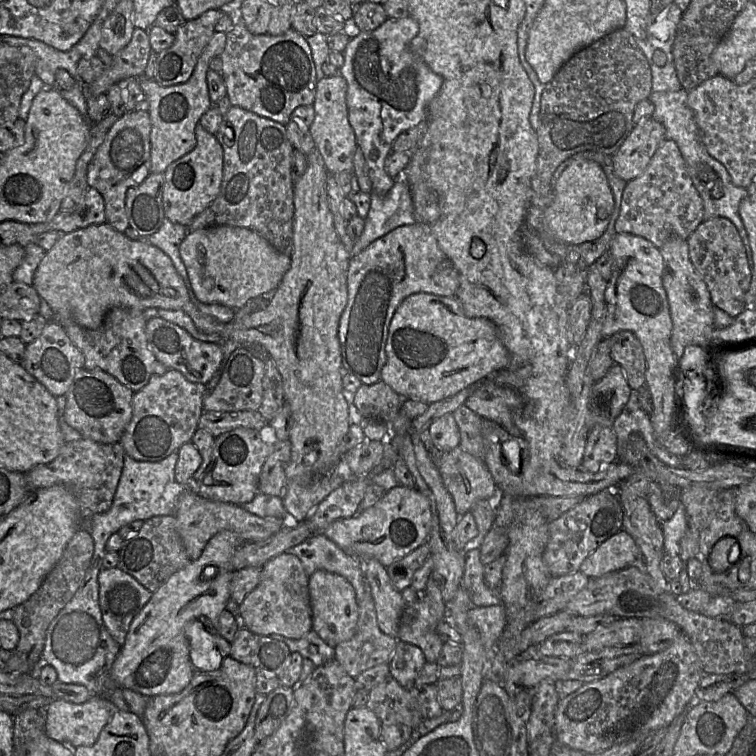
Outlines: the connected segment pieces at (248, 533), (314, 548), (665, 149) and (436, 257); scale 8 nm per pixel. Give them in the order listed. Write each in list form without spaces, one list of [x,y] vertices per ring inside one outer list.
[[[191,489],[185,490],[178,498],[176,530],[180,535],[190,561],[197,560],[208,541],[217,533],[227,530],[239,536],[243,543],[268,539],[283,528],[283,520],[272,517],[259,517],[241,506],[203,498]]]
[[[313,534],[286,552],[297,556],[310,577],[317,570],[325,570],[344,577],[354,588],[359,604],[364,597],[364,576],[361,559],[345,553],[333,541],[321,534]]]
[[[664,140],[644,172],[627,182],[624,189],[617,233],[643,237],[660,248],[671,236],[684,240],[704,221],[703,201],[687,171],[678,145],[673,140]]]
[[[419,222],[397,227],[372,242],[357,255],[351,256],[347,270],[347,305],[341,315],[338,337],[342,369],[355,375],[362,384],[381,380],[381,370],[387,357],[385,345],[391,319],[402,301],[415,293],[453,297],[459,288],[459,273],[450,258],[441,250],[431,226]]]

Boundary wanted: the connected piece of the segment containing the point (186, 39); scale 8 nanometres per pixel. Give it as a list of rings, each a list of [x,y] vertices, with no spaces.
[[[212,9],[193,20],[186,21],[174,34],[175,40],[172,46],[157,54],[154,80],[162,86],[187,82],[199,57],[215,33],[216,23],[224,14],[220,9]]]

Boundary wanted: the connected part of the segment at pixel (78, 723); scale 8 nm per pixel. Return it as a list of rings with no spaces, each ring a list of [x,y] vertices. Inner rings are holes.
[[[93,696],[82,704],[74,704],[64,700],[51,702],[44,710],[45,713],[45,733],[46,735],[61,744],[74,749],[80,746],[93,745],[103,728],[110,721],[115,710],[114,704],[102,697]]]

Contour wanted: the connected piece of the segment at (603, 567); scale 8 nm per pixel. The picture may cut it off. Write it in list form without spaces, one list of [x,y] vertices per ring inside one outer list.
[[[622,529],[589,555],[580,571],[590,579],[598,578],[636,563],[638,557],[639,550],[634,539]]]

